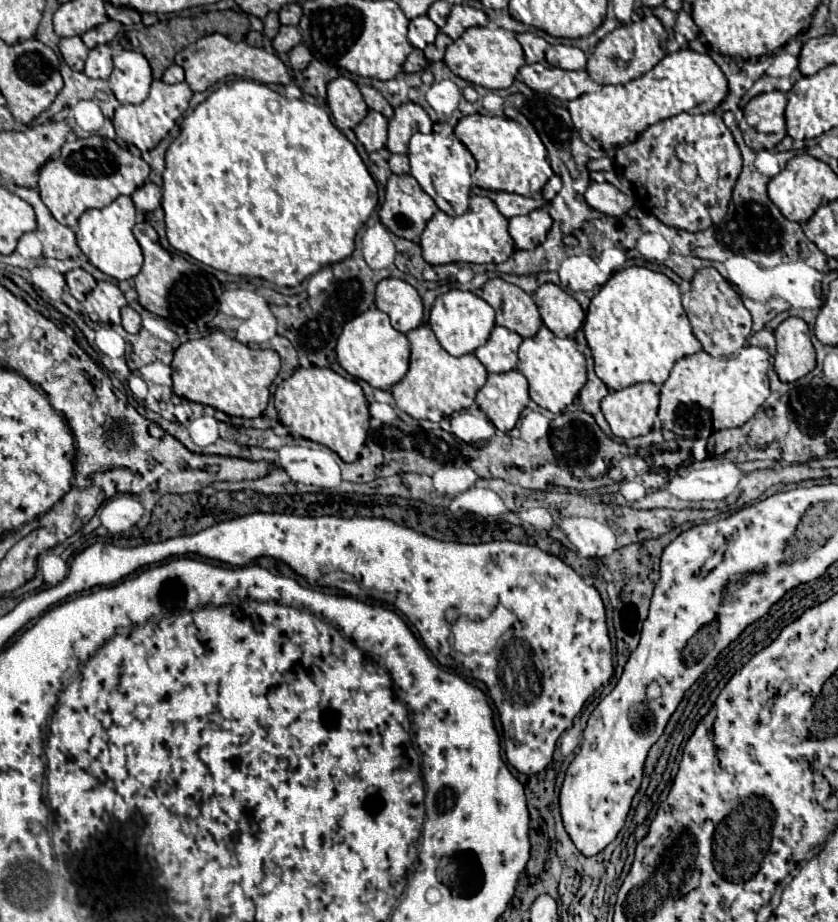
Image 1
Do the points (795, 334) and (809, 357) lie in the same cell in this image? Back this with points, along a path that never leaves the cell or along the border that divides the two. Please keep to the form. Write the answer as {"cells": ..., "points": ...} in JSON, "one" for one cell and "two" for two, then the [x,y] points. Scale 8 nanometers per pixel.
{"cells":"one","points":[[807,345]]}

